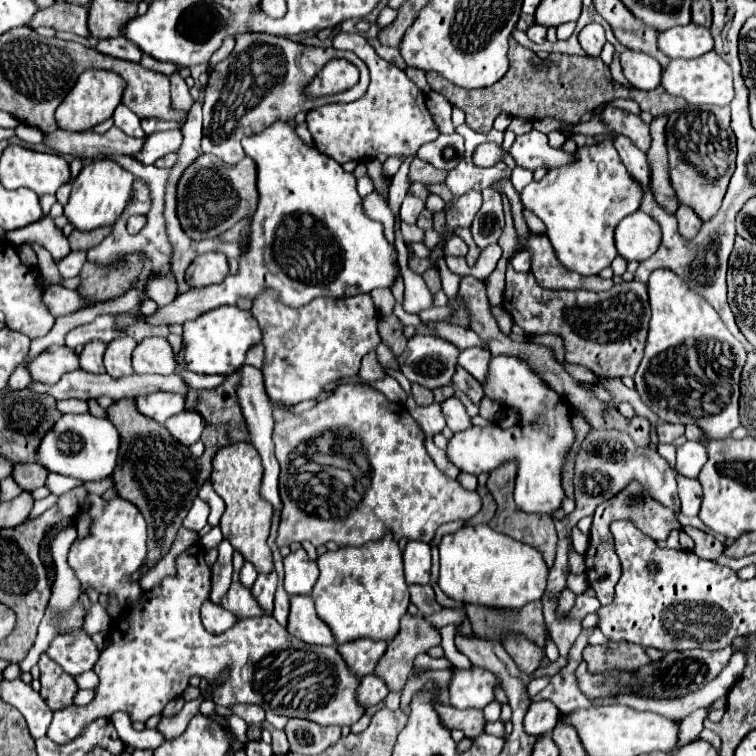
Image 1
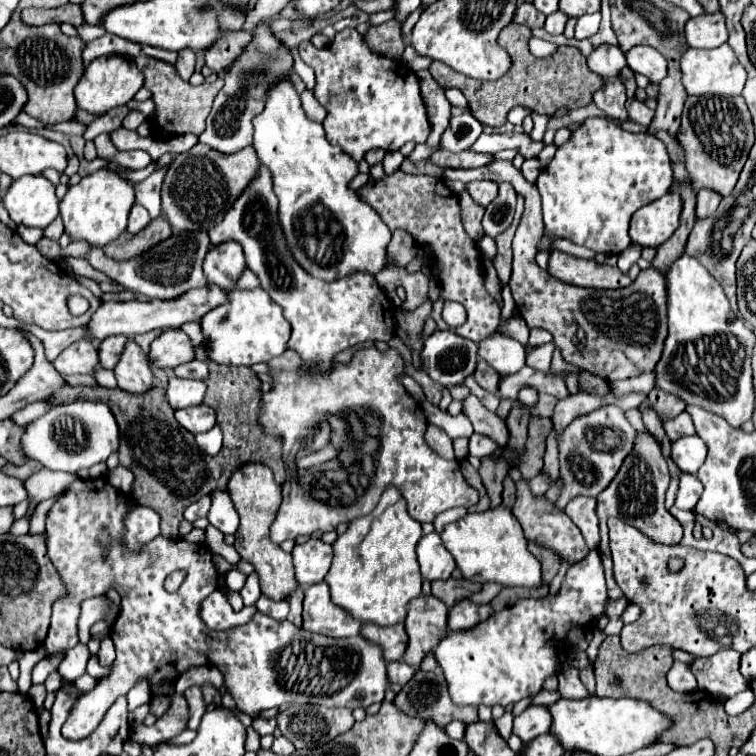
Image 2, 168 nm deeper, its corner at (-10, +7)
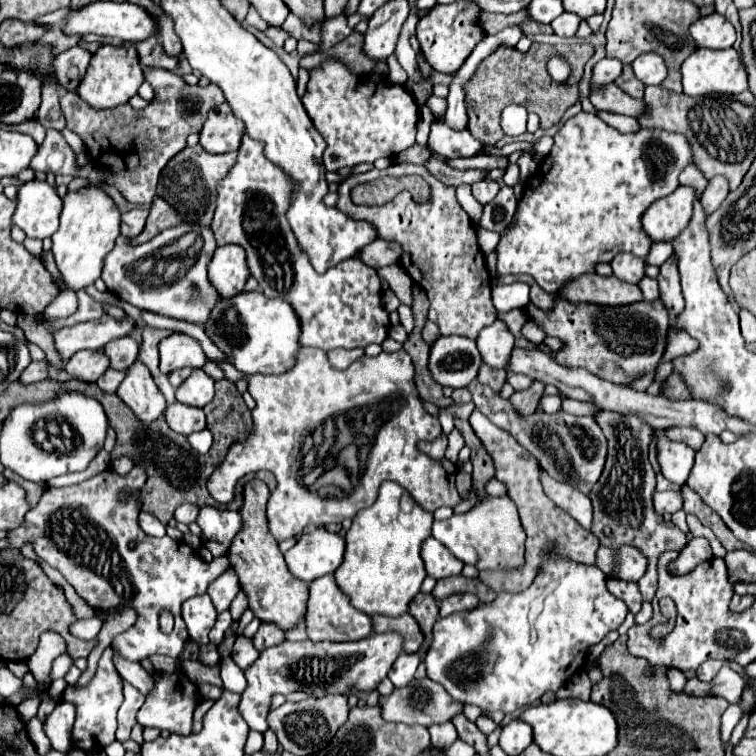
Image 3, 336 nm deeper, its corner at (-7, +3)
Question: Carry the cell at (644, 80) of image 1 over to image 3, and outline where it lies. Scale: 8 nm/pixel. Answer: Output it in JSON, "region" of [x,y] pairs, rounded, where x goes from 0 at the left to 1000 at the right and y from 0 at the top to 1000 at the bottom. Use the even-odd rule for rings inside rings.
{"region":[[[852,70],[839,83],[836,91],[852,112],[873,112],[881,104],[881,86],[870,70]]]}

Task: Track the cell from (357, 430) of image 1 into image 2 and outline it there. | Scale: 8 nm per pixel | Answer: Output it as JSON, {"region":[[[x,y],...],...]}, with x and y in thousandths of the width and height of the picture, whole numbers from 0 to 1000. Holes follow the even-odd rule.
{"region":[[[382,462],[358,475],[356,485],[361,488],[364,512],[361,520],[351,520],[348,525],[351,538],[343,549],[343,560],[351,565],[351,570],[358,570],[374,581],[374,610],[380,623],[380,634],[374,639],[374,665],[358,694],[358,713],[364,718],[393,713],[396,708],[414,708],[417,702],[443,702],[448,692],[464,692],[467,687],[491,679],[515,642],[530,649],[538,663],[541,681],[554,692],[570,692],[581,679],[597,671],[631,668],[634,652],[615,636],[608,612],[581,604],[565,589],[565,557],[560,541],[525,504],[525,496],[533,493],[533,475],[522,462],[509,467],[499,462],[478,462],[464,480],[448,483],[443,493],[422,493],[414,488],[411,501],[390,496],[398,478]],[[464,575],[470,575],[470,591],[464,591]],[[409,602],[417,604],[411,604],[414,615],[393,615]]]}

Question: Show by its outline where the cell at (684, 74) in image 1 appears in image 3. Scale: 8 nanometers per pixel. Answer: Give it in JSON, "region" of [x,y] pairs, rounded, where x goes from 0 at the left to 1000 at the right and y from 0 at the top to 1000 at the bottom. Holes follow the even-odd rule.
{"region":[[[966,62],[966,65],[921,65],[905,83],[902,83],[902,110],[905,110],[905,123],[923,128],[923,126],[937,126],[937,123],[979,123],[989,118],[989,104],[987,94],[981,89],[979,70]]]}

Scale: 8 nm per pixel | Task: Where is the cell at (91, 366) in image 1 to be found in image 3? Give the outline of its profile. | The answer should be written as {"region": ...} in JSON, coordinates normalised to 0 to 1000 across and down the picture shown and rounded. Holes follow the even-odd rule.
{"region":[[[175,443],[151,448],[138,459],[138,467],[143,470],[148,488],[169,488],[183,472],[183,451]]]}

